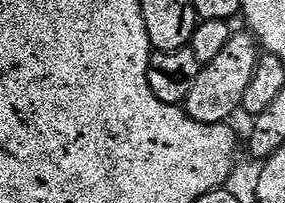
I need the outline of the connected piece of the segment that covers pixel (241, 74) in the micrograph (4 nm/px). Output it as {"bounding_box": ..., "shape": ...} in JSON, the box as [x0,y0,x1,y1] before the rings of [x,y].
{"bounding_box":[185,33,261,123],"shape":[[[250,33],[232,34],[229,45],[213,57],[213,61],[202,64],[197,82],[189,89],[189,97],[185,110],[193,121],[198,123],[227,123],[234,111],[238,112],[243,105],[245,89],[249,89],[249,81],[253,81],[253,69],[257,69],[257,61],[261,48]]]}

